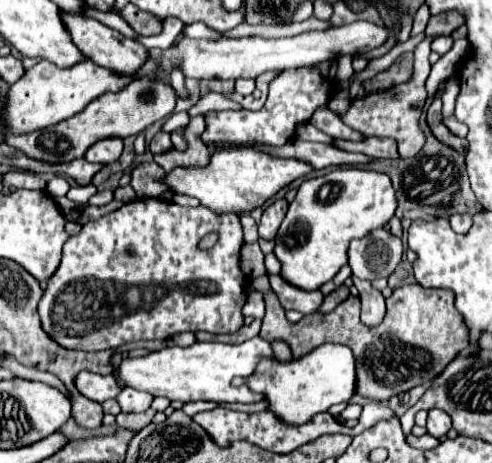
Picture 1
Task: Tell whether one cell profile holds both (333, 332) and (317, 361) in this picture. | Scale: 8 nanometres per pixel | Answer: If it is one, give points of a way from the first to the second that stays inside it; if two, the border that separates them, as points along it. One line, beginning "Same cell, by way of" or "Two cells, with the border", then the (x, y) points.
Two cells, with the border (294, 358), (306, 357), (309, 353), (313, 352), (313, 349), (325, 343), (347, 345), (354, 353), (356, 361), (356, 393)

